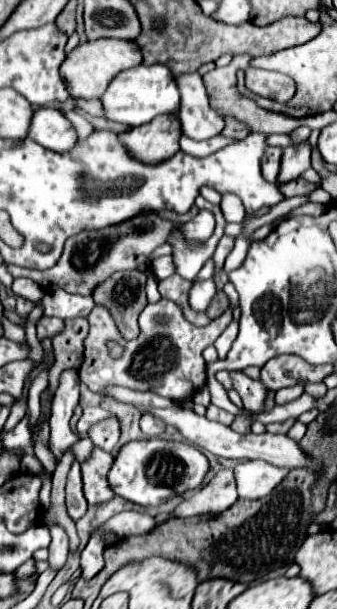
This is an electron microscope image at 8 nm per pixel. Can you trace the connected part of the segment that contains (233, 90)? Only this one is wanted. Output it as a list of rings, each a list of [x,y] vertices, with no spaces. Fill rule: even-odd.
[[[241,55],[233,57],[233,61],[227,65],[227,67],[215,67],[213,71],[209,71],[207,75],[203,75],[203,83],[207,87],[207,97],[209,97],[209,103],[211,107],[225,119],[225,117],[233,117],[241,123],[245,123],[249,129],[265,129],[267,133],[291,133],[295,131],[297,127],[301,127],[297,123],[297,119],[293,117],[287,117],[283,113],[273,113],[273,111],[267,111],[267,109],[261,109],[255,99],[239,93],[237,89],[237,69],[241,69],[241,63],[237,61],[241,59]]]

